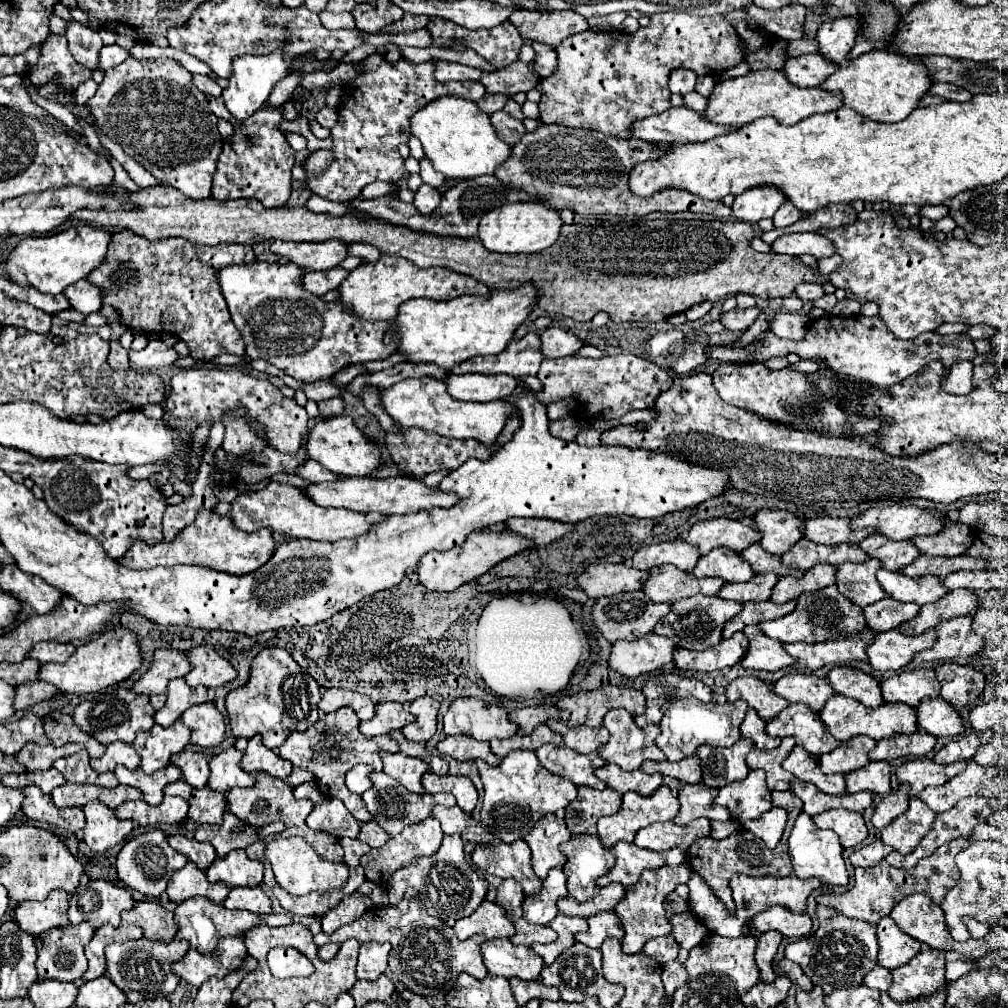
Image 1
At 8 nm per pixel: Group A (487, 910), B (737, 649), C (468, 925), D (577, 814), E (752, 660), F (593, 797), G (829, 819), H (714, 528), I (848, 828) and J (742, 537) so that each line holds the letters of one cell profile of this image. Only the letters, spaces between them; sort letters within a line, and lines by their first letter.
A C
B
D F
E
G I
H J

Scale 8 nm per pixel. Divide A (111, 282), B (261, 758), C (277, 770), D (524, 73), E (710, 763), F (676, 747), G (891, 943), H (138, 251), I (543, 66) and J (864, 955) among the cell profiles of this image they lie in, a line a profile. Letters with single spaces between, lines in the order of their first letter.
A H
B C
D
E
F
G
I
J

